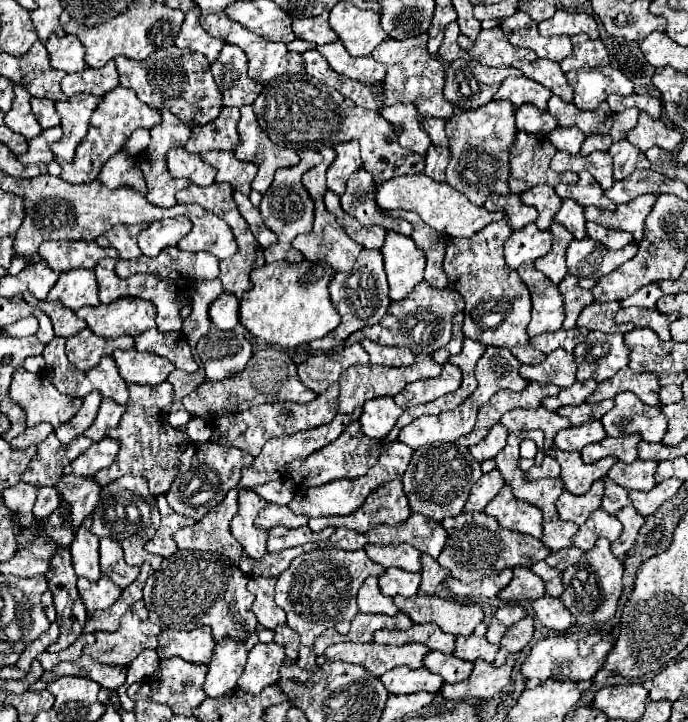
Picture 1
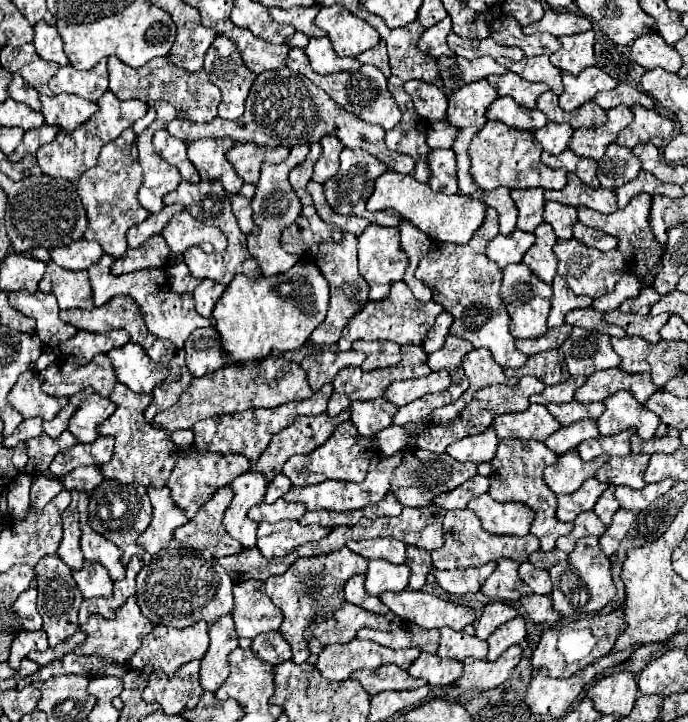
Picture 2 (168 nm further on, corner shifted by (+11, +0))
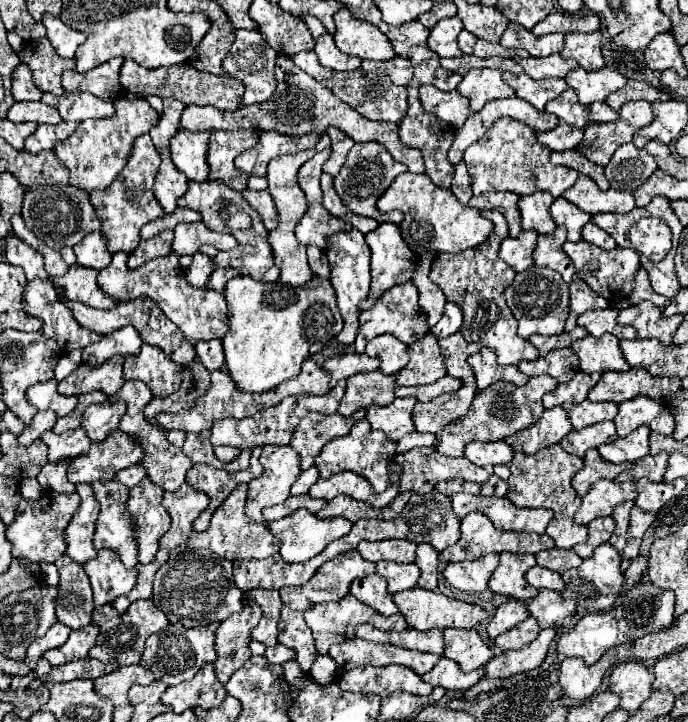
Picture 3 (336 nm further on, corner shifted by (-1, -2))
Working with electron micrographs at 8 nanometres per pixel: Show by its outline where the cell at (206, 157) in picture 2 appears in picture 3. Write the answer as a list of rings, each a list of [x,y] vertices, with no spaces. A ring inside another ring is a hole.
[[[212,131],[208,149],[208,179],[222,181],[226,187],[232,187],[234,191],[244,191],[248,175],[244,175],[234,165],[234,157],[254,147],[258,143],[258,137],[260,131]]]

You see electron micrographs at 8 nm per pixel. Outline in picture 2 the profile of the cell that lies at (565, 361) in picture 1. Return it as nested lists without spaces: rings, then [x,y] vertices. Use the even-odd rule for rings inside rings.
[[[554,349],[554,351],[544,351],[544,353],[536,353],[532,357],[528,357],[528,363],[520,369],[504,369],[506,377],[524,377],[524,375],[534,375],[540,381],[544,381],[546,385],[556,385],[560,381],[566,379],[566,363],[564,363],[564,355]]]

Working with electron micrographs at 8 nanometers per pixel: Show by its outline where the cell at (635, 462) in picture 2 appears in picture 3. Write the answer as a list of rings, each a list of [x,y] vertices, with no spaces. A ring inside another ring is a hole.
[[[668,453],[658,455],[646,455],[644,459],[634,463],[634,469],[628,471],[628,479],[638,481],[642,477],[648,477],[650,481],[662,481],[668,465]]]

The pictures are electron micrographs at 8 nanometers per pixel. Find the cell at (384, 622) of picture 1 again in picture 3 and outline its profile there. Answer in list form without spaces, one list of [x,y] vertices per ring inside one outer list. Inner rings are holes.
[[[346,595],[344,599],[340,601],[330,601],[330,603],[316,603],[312,607],[308,607],[304,611],[304,619],[308,623],[308,627],[312,629],[314,633],[314,639],[316,639],[316,649],[318,653],[328,653],[328,647],[334,645],[334,643],[340,643],[340,641],[346,641],[346,639],[352,639],[354,637],[354,629],[362,623],[370,623],[372,627],[378,627],[382,631],[404,631],[408,625],[406,625],[406,619],[402,613],[396,613],[396,615],[390,615],[390,617],[380,617],[374,609],[370,609],[368,605],[360,603],[354,595]]]

